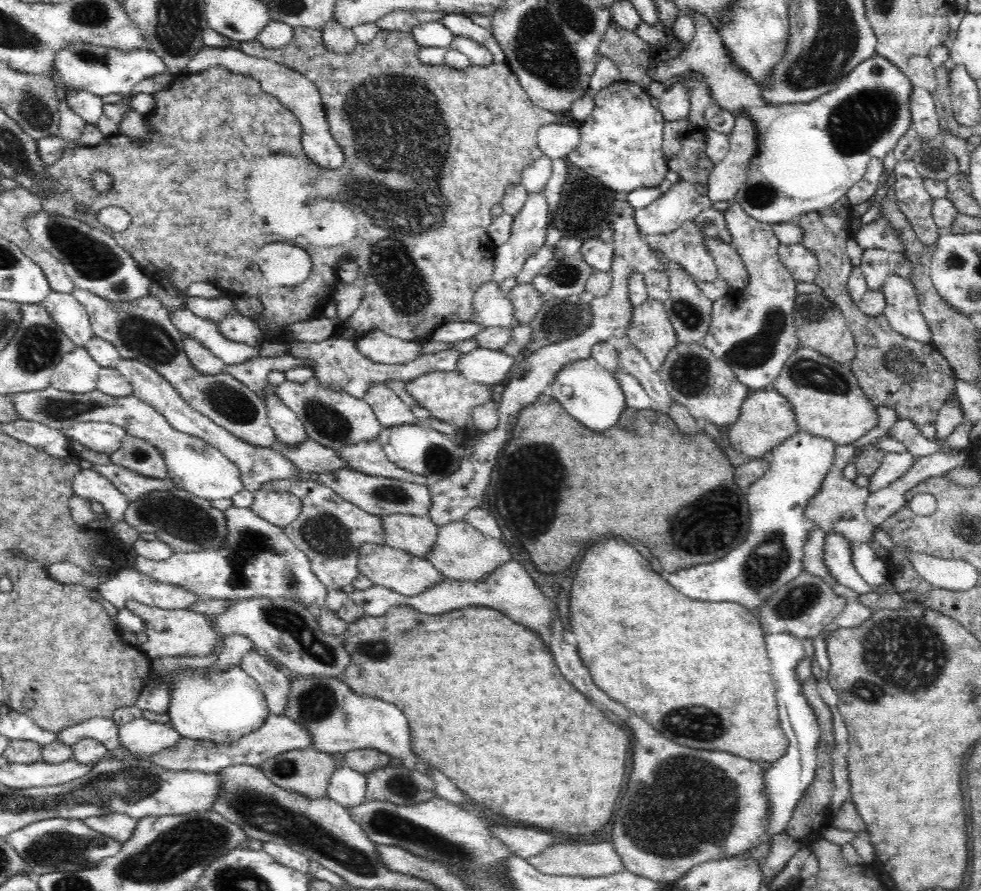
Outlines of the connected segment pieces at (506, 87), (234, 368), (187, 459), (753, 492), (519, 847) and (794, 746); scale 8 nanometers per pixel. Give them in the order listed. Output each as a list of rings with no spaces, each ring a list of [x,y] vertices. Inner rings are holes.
[[[296,26],[294,28],[294,36],[286,46],[282,48],[264,48],[257,39],[241,42],[240,50],[248,56],[272,60],[278,64],[282,64],[291,70],[299,72],[307,76],[317,86],[317,90],[321,94],[326,118],[329,124],[329,131],[332,133],[334,140],[338,146],[342,148],[345,161],[340,168],[327,169],[321,167],[305,153],[303,144],[301,143],[300,122],[296,122],[297,116],[292,114],[291,110],[286,110],[286,107],[271,94],[268,94],[263,85],[256,79],[249,78],[246,74],[237,74],[236,76],[230,70],[220,66],[214,66],[209,70],[200,73],[188,73],[176,76],[174,82],[164,90],[150,95],[148,100],[154,104],[153,110],[148,114],[143,115],[146,126],[149,128],[147,135],[142,138],[142,143],[132,141],[128,135],[119,134],[119,136],[105,137],[100,144],[91,147],[66,147],[62,157],[46,168],[50,174],[50,189],[52,194],[44,194],[42,196],[43,209],[46,213],[60,214],[68,218],[76,218],[86,224],[97,228],[98,230],[108,233],[115,238],[118,246],[126,249],[137,265],[142,267],[144,273],[148,277],[153,278],[154,283],[160,283],[161,278],[166,278],[166,283],[172,284],[178,291],[186,293],[190,284],[195,282],[214,283],[220,292],[224,292],[224,296],[229,294],[229,297],[252,297],[262,301],[264,312],[255,316],[253,322],[258,326],[266,336],[267,329],[276,333],[281,329],[286,329],[289,325],[306,325],[312,318],[322,315],[324,306],[333,299],[335,289],[338,284],[338,264],[340,259],[352,259],[358,262],[359,271],[365,279],[364,299],[362,308],[356,310],[352,316],[346,320],[340,320],[340,324],[336,326],[336,337],[352,340],[358,340],[365,337],[370,332],[380,330],[392,337],[397,337],[406,341],[419,341],[430,339],[430,336],[446,322],[460,321],[466,322],[472,320],[474,316],[473,299],[476,290],[480,289],[485,283],[493,280],[495,266],[495,243],[490,238],[488,226],[492,222],[492,208],[496,204],[501,204],[506,188],[510,184],[521,184],[521,174],[524,168],[532,164],[537,158],[543,155],[539,144],[537,143],[537,132],[541,126],[550,123],[568,123],[580,128],[581,121],[566,117],[558,117],[556,113],[550,112],[544,108],[536,106],[528,93],[520,86],[518,78],[507,63],[497,63],[493,61],[489,65],[469,65],[468,69],[459,70],[451,68],[446,63],[441,65],[427,65],[418,59],[418,50],[421,46],[416,43],[412,33],[388,32],[387,30],[379,30],[376,38],[366,44],[356,44],[354,50],[350,54],[336,54],[330,52],[323,43],[321,37],[321,29],[304,28]],[[94,172],[105,172],[112,177],[112,188],[107,193],[98,193],[92,185],[92,174]],[[316,198],[328,198],[328,200],[340,200],[346,208],[350,208],[350,212],[356,216],[358,220],[358,232],[354,236],[354,254],[342,254],[342,246],[316,246],[302,236],[302,232],[310,232],[306,218],[274,218],[274,214],[288,214],[298,210],[300,206],[312,204]],[[76,204],[85,204],[87,212],[76,211]],[[106,206],[120,206],[124,208],[130,215],[131,224],[124,232],[116,232],[107,226],[104,226],[98,220],[98,212]],[[388,240],[388,244],[392,244],[390,248],[380,248],[380,260],[376,264],[376,274],[370,272],[370,258],[372,258],[372,248],[374,244],[378,246],[380,242]],[[275,242],[284,242],[292,246],[303,248],[311,256],[313,270],[310,278],[302,285],[297,287],[277,287],[269,284],[266,278],[262,275],[260,267],[256,264],[256,253],[261,246],[272,244]]]
[[[259,354],[250,360],[246,360],[246,362],[226,365],[223,372],[231,374],[264,401],[267,398],[264,386],[266,385],[268,374],[272,370],[279,370],[285,373],[286,370],[296,367],[309,367],[308,361],[290,354],[273,357],[263,357]]]
[[[50,385],[44,390],[35,390],[32,392],[14,393],[14,409],[20,419],[32,420],[34,422],[41,422],[50,428],[65,429],[76,422],[109,422],[118,426],[124,427],[126,434],[144,439],[156,446],[168,467],[168,477],[174,481],[177,488],[186,490],[206,500],[218,500],[218,498],[232,498],[243,490],[242,479],[239,468],[228,458],[226,458],[217,448],[208,444],[201,438],[196,438],[190,434],[184,434],[170,426],[170,423],[160,415],[156,410],[141,402],[136,396],[128,396],[121,398],[113,398],[108,394],[100,392],[98,389],[92,390],[85,394],[74,394],[73,392],[66,392],[58,390]]]
[[[798,431],[784,442],[772,449],[769,458],[769,469],[762,478],[753,482],[745,491],[749,506],[750,526],[746,540],[731,550],[724,558],[710,562],[710,564],[700,564],[700,566],[690,566],[676,571],[676,574],[664,572],[662,576],[682,594],[690,596],[692,600],[710,600],[710,602],[736,602],[745,606],[750,612],[757,608],[780,586],[790,582],[803,570],[804,545],[806,545],[807,534],[816,527],[811,520],[804,516],[804,509],[807,502],[820,490],[820,485],[834,464],[834,444],[830,440]]]
[[[488,824],[488,829],[492,835],[496,835],[510,853],[520,858],[530,858],[544,852],[554,843],[554,836],[538,830],[528,830],[528,828],[504,828],[502,824]]]
[[[790,633],[765,634],[766,652],[770,659],[770,672],[776,682],[776,698],[778,698],[779,719],[781,727],[788,737],[789,748],[783,758],[772,763],[770,769],[765,770],[766,795],[771,805],[771,818],[768,821],[768,840],[758,844],[756,848],[748,850],[745,854],[752,855],[758,863],[763,862],[769,852],[771,838],[785,832],[792,814],[798,806],[806,789],[812,785],[817,768],[818,742],[821,730],[812,707],[802,694],[802,682],[796,678],[796,666],[800,660],[806,658],[804,646],[798,637]]]

